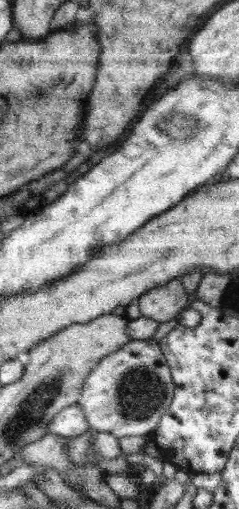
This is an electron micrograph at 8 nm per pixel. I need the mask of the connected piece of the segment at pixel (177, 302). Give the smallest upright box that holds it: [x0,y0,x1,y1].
[137,278,189,323]

